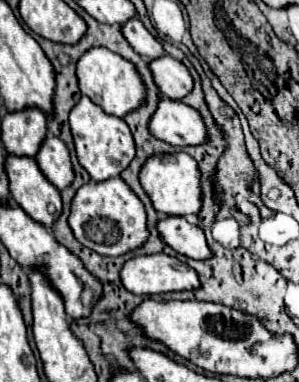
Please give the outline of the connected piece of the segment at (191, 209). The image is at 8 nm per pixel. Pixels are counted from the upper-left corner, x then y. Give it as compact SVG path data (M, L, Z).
M165 153L147 159L139 173L143 189L149 193L159 217L197 215L201 211L201 171L197 161L187 153Z

